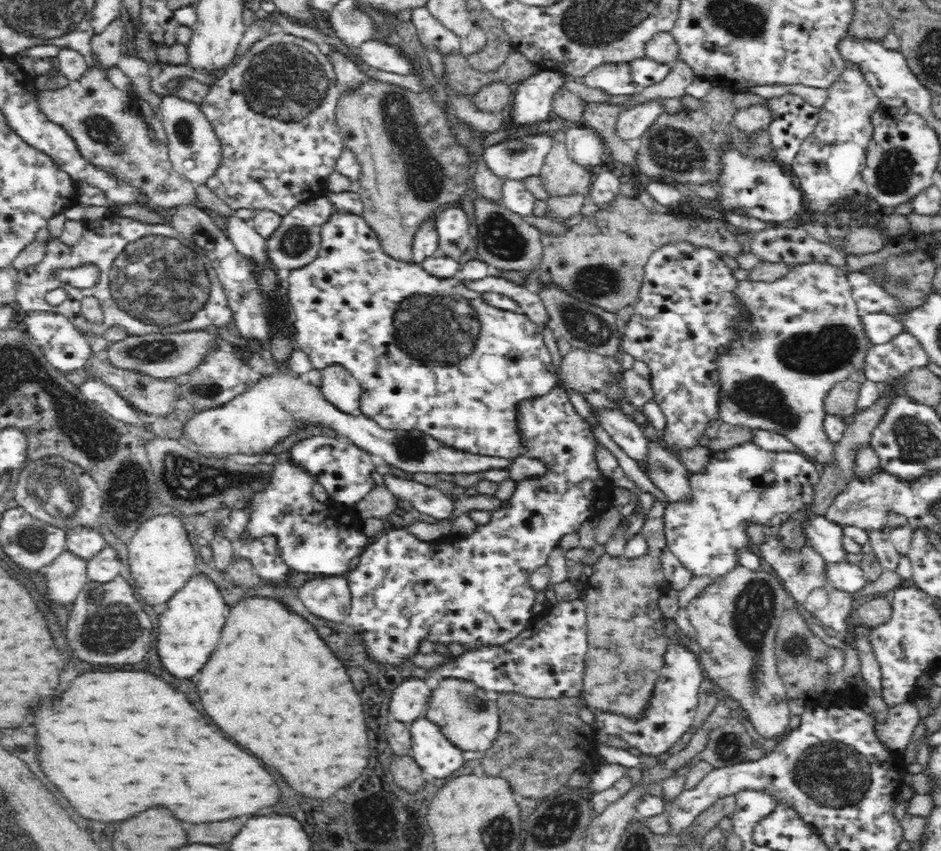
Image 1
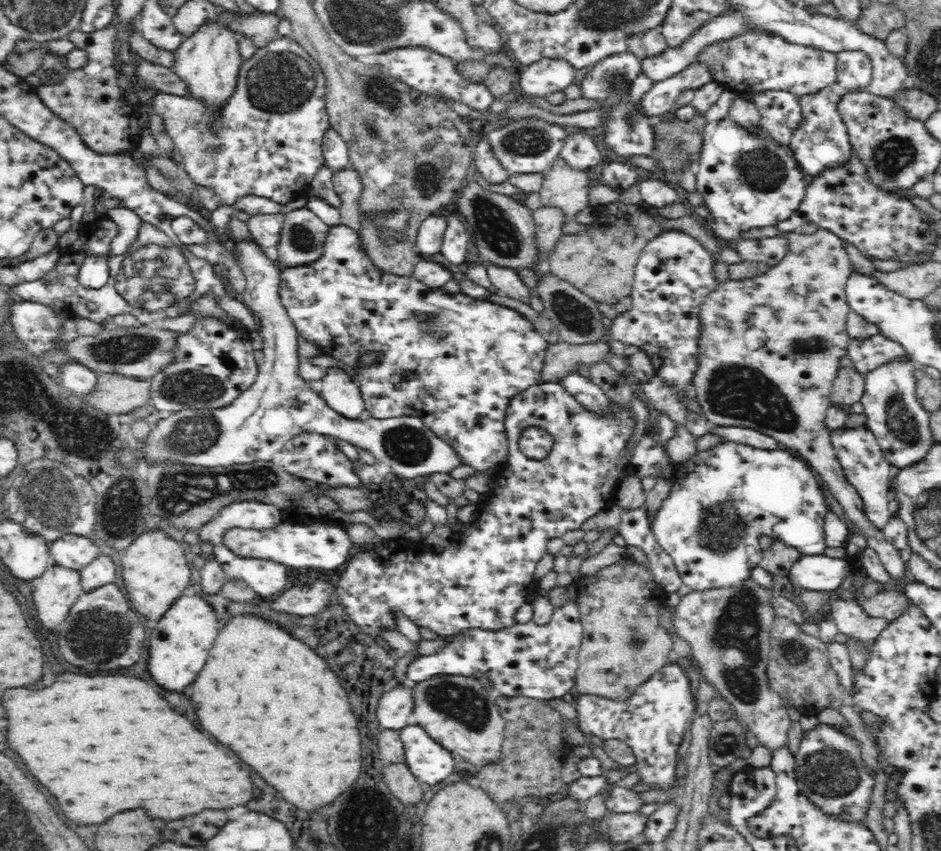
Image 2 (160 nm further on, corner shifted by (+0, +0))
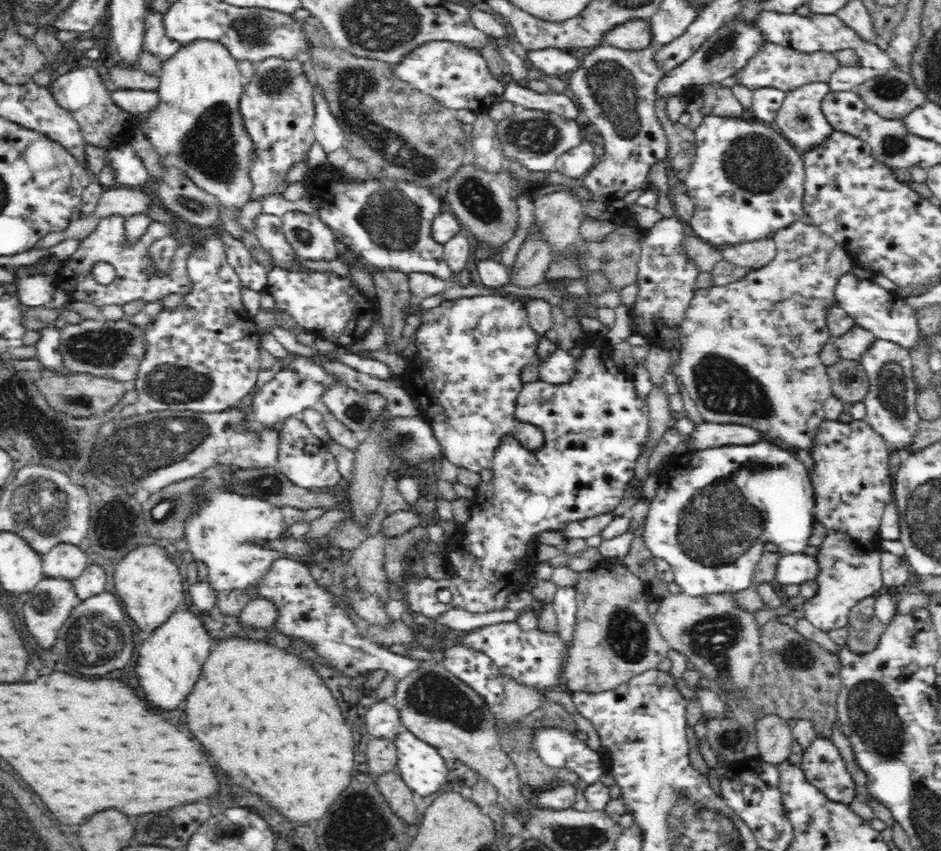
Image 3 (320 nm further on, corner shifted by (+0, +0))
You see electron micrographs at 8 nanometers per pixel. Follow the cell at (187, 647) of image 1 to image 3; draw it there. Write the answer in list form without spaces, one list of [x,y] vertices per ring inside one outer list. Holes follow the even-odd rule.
[[[190,608],[176,609],[176,612],[155,628],[138,648],[136,670],[150,702],[168,710],[178,706],[178,702],[182,702],[190,694],[194,682],[198,680],[198,674],[210,654],[210,648],[212,648],[212,638],[206,630],[204,620],[200,618],[200,612]]]

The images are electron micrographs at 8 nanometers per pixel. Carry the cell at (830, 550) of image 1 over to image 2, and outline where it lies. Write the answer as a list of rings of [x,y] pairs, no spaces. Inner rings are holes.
[[[727,441],[707,451],[699,450],[698,454],[692,460],[688,460],[688,462],[676,463],[674,465],[674,474],[672,474],[671,483],[669,496],[662,502],[660,508],[658,508],[651,523],[651,528],[661,548],[664,548],[664,551],[676,564],[683,583],[688,585],[692,591],[727,587],[750,577],[752,568],[756,568],[761,563],[763,551],[761,550],[759,539],[762,535],[778,538],[785,544],[798,548],[798,550],[803,552],[803,555],[824,555],[824,550],[827,547],[824,520],[826,520],[826,514],[828,514],[829,509],[824,501],[818,480],[816,480],[816,476],[812,472],[812,467],[802,458],[792,456],[790,452],[784,452],[784,450],[760,450],[760,448],[754,448],[753,446]]]

